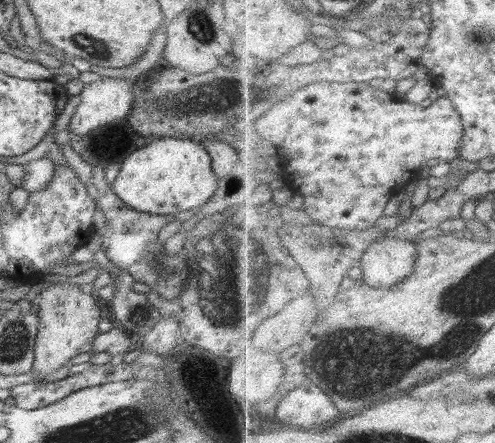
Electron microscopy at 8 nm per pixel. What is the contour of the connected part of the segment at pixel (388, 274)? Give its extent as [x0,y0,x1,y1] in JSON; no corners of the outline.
[360,237,421,290]

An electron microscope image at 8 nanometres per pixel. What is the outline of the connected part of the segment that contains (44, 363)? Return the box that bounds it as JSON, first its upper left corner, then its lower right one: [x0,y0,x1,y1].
[31,284,102,374]

